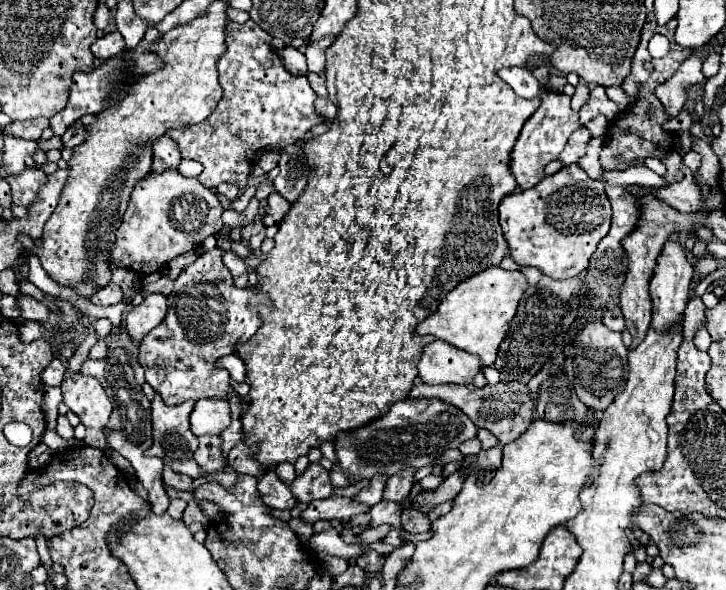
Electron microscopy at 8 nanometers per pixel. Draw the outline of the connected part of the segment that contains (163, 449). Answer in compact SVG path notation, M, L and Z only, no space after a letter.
M156 395L152 399L152 437L154 443L146 451L146 457L162 457L162 461L172 467L174 471L200 471L200 465L194 461L194 451L198 449L198 437L192 435L188 415L194 407L194 401L186 401L182 405L168 407Z

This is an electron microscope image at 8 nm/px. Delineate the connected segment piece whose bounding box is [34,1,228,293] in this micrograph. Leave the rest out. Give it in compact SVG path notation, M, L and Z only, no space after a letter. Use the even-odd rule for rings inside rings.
M214 1L204 17L164 33L154 45L164 67L148 77L134 79L128 95L114 107L98 113L98 121L88 125L86 141L74 147L74 155L68 161L70 179L58 207L44 225L42 245L34 247L42 267L56 283L70 285L80 293L110 283L108 259L116 229L120 227L134 185L150 171L152 145L168 129L202 123L222 99L216 61L226 51L226 9L228 3Z

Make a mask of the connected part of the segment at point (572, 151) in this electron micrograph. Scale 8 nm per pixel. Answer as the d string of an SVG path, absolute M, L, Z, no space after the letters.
M580 127L578 131L574 131L574 135L570 135L562 155L558 157L564 165L570 165L570 163L576 163L584 153L586 153L586 143L590 139L590 133L586 127Z

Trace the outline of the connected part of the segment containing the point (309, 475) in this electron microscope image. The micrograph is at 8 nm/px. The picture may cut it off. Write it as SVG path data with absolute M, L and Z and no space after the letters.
M310 463L302 475L288 485L298 503L310 503L312 499L326 499L332 495L328 471L320 463Z

